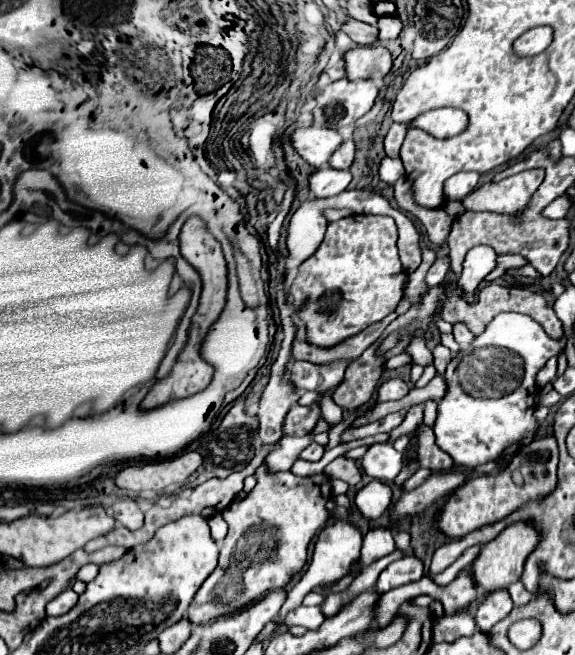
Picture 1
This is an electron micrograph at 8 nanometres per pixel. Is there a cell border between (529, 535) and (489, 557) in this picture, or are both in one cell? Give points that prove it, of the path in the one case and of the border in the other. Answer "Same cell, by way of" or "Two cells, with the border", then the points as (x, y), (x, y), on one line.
Same cell, by way of (510, 547)

